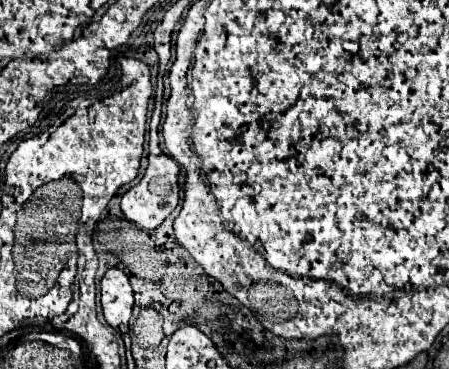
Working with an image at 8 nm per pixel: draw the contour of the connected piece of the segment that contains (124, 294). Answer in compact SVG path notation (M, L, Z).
M117 267L107 269L107 273L101 279L103 315L105 315L105 321L113 329L126 333L122 335L122 339L128 351L131 348L131 337L127 333L127 329L129 329L127 325L129 325L129 319L131 319L133 301L135 301L135 295L133 295L129 277Z

